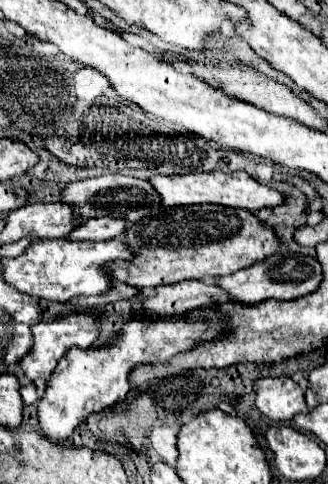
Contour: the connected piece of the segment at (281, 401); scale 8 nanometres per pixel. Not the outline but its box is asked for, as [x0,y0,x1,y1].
[257,376,307,422]

